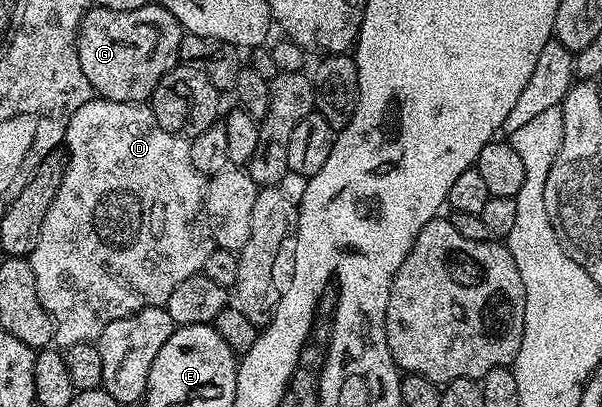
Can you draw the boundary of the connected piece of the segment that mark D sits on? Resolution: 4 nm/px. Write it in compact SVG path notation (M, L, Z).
M91 98L88 102L84 102L84 106L80 106L80 110L76 110L76 114L72 114L72 118L66 127L64 148L68 153L64 182L60 182L60 190L56 190L56 198L52 198L52 206L48 206L48 218L44 218L44 226L40 226L40 239L36 241L36 250L32 250L28 257L32 266L32 274L36 274L36 294L40 294L40 302L44 306L44 310L48 310L48 314L54 323L54 344L62 350L65 350L68 346L76 346L76 342L97 341L98 336L104 330L104 326L108 326L108 322L116 322L116 318L128 318L145 308L160 308L165 306L168 302L168 297L172 295L172 290L176 290L176 286L180 286L180 282L184 282L188 278L201 273L204 262L208 258L208 254L212 251L212 241L209 232L204 227L204 213L202 211L202 199L206 197L207 177L202 176L200 170L196 170L196 166L192 166L190 140L185 136L177 136L168 130L164 130L164 126L160 126L160 122L156 122L154 112L145 103L129 104L128 102L112 102L111 100L103 100L101 98Z

